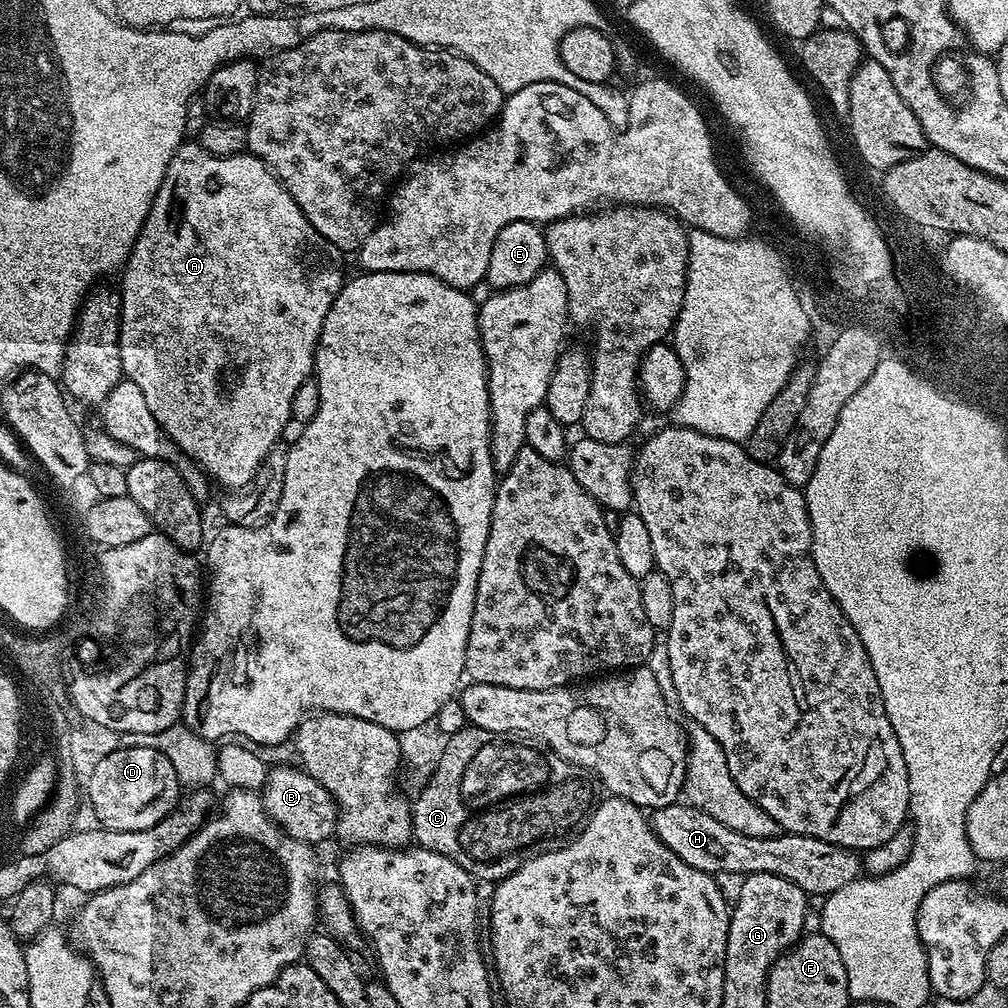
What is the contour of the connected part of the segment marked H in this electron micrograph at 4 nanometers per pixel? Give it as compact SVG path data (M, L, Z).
M677 802L655 809L650 823L656 836L687 865L712 875L728 872L745 876L750 873L772 873L794 881L809 896L823 898L856 880L862 872L861 857L853 849L834 846L808 835L780 832L767 838L753 838L723 826L712 815L687 802Z

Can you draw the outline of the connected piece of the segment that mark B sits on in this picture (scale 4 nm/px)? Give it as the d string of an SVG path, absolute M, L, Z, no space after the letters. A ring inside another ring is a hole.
M296 766L271 767L262 787L262 795L268 815L292 838L316 846L318 842L333 837L338 815L336 802L326 788L316 779L310 778L303 769Z

